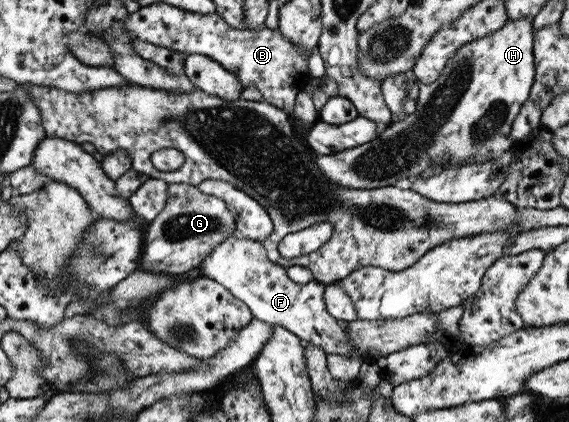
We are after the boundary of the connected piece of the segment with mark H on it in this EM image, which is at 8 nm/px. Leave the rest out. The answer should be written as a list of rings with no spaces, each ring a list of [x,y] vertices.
[[[533,17],[512,19],[498,31],[469,41],[460,47],[447,62],[438,79],[430,84],[422,84],[415,75],[419,95],[415,111],[399,121],[391,121],[383,133],[363,145],[347,148],[331,155],[314,153],[318,168],[324,176],[344,188],[370,190],[393,186],[403,177],[416,177],[428,172],[430,167],[440,163],[460,162],[467,164],[483,163],[497,159],[515,145],[509,135],[512,123],[519,110],[528,100],[535,75]]]

